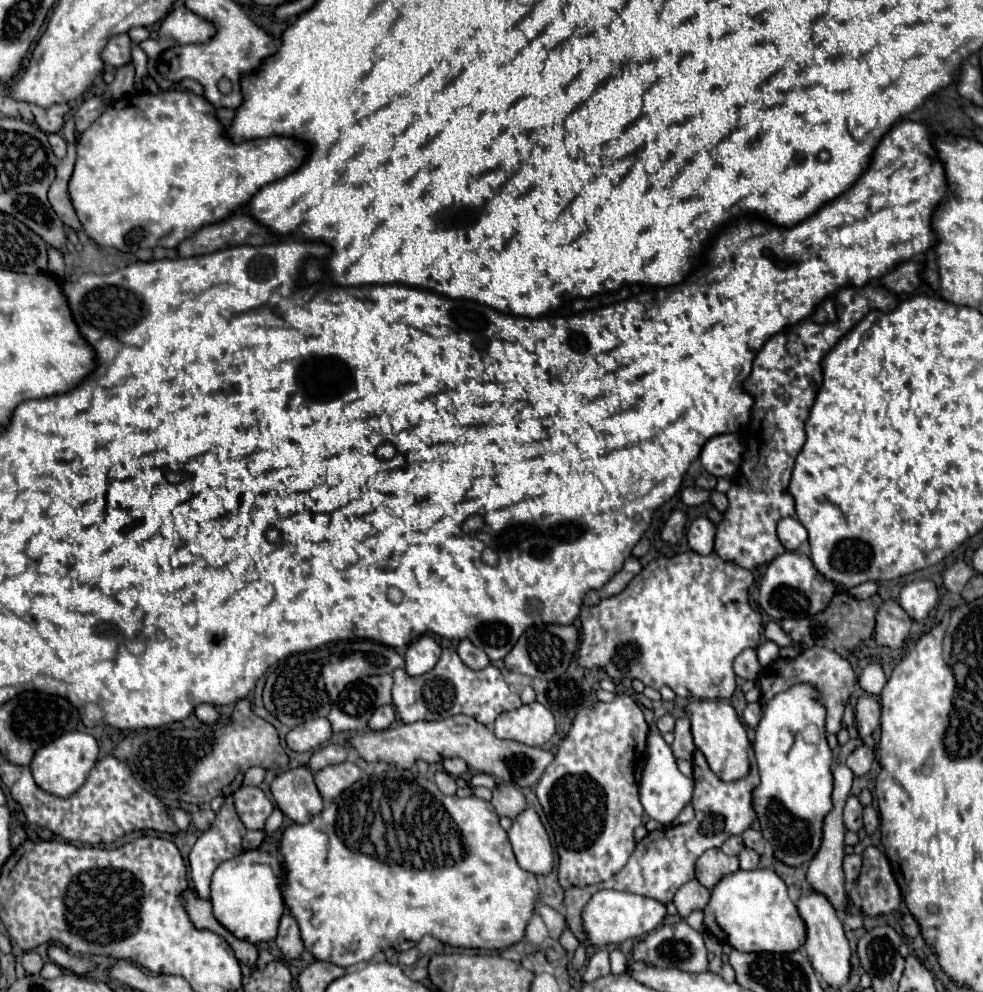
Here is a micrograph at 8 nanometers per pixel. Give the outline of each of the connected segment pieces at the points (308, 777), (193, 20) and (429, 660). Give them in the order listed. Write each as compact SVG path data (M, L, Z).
M295 768L279 774L271 782L271 794L279 810L297 824L307 824L323 810L323 800L309 768Z
M177 6L165 16L159 28L159 40L145 40L141 42L141 48L147 52L149 58L157 58L171 46L203 44L203 40L211 40L211 36L215 36L215 28L211 28L207 20L195 16L185 6Z
M421 636L415 642L411 642L405 652L405 672L409 676L421 676L437 664L439 656L439 644L431 636Z

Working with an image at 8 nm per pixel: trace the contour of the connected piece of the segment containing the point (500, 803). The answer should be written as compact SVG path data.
M497 784L493 790L491 804L499 816L507 816L511 820L527 806L525 796L519 788L515 788L515 784Z

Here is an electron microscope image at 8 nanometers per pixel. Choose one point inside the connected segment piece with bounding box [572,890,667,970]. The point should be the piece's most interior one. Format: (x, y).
(611, 917)

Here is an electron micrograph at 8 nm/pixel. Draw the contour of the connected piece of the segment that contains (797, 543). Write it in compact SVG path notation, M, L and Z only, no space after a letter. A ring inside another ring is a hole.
M783 518L777 524L777 536L787 550L797 550L807 544L807 530L797 518Z

